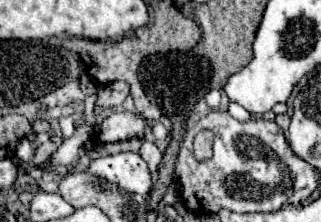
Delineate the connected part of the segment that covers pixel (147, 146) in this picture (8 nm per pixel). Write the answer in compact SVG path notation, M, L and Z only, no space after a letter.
M144 140L144 142L142 142L142 148L138 150L138 154L146 160L146 164L148 164L148 168L150 168L150 172L152 172L152 176L154 176L156 170L158 170L158 162L162 160L162 152L156 148L154 142Z

